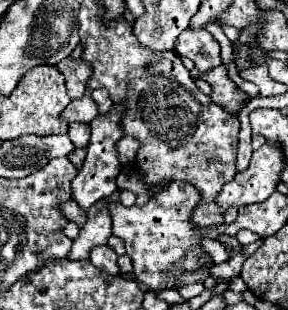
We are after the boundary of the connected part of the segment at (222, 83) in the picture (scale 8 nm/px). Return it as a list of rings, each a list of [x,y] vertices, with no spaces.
[[[221,64],[215,70],[207,72],[207,74],[199,74],[197,70],[191,72],[193,78],[203,78],[205,82],[211,84],[211,100],[221,106],[227,108],[229,114],[237,114],[239,108],[245,104],[245,100],[249,100],[249,94],[245,94],[227,74],[227,68]]]

